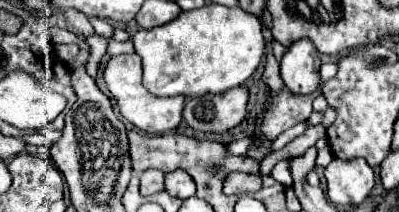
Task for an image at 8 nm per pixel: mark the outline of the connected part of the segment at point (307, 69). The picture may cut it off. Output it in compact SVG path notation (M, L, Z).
M299 40L293 48L287 48L281 60L281 78L289 92L293 94L311 94L317 90L321 60L319 52L309 44L309 40Z

